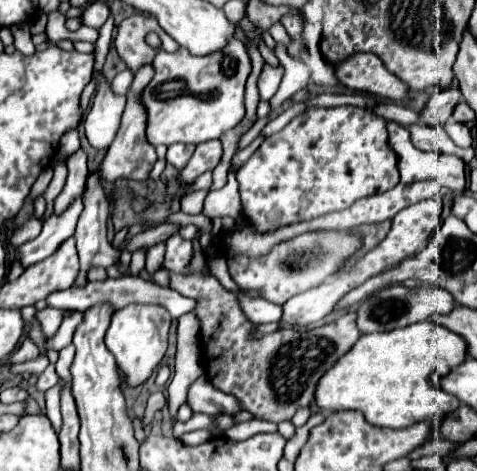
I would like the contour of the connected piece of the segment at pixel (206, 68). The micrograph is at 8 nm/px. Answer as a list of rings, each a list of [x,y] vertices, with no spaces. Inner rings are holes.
[[[149,33],[147,43],[158,53],[153,60],[155,76],[143,92],[143,104],[149,112],[147,138],[153,146],[175,142],[201,144],[213,138],[221,138],[245,116],[245,84],[251,74],[251,60],[245,46],[239,40],[229,40],[225,50],[211,52],[207,56],[193,56],[189,50],[165,52],[160,48],[160,39]]]

